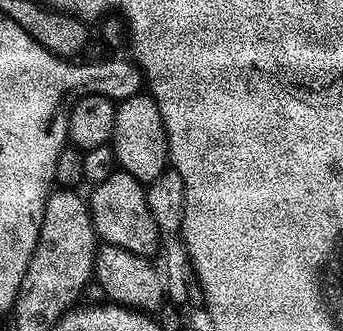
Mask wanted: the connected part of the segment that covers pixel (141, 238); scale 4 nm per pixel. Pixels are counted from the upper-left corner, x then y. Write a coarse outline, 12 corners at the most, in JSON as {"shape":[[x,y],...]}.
{"shape":[[117,171],[90,192],[102,244],[160,252],[144,182]]}

